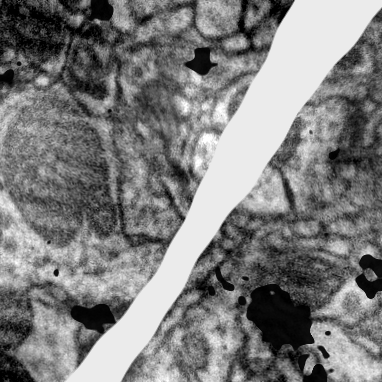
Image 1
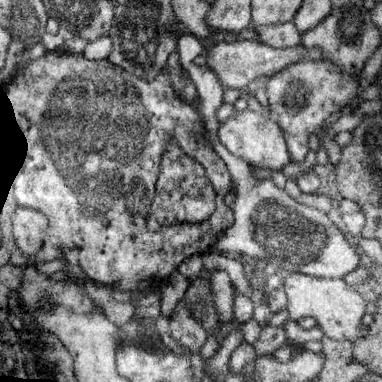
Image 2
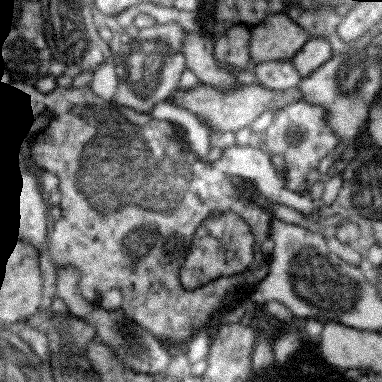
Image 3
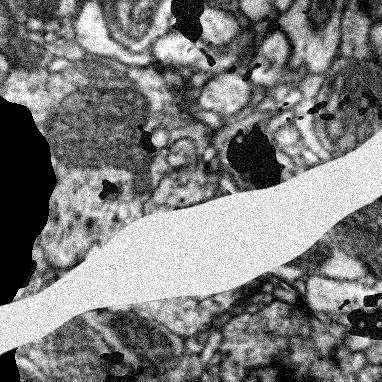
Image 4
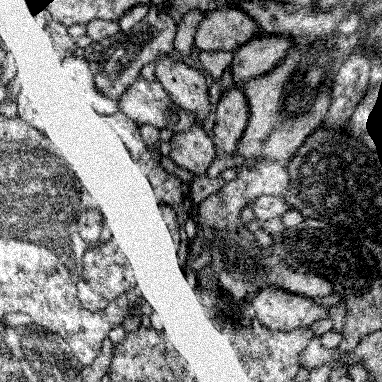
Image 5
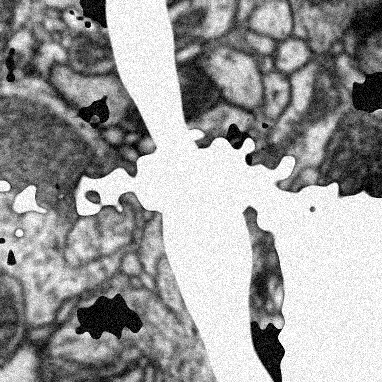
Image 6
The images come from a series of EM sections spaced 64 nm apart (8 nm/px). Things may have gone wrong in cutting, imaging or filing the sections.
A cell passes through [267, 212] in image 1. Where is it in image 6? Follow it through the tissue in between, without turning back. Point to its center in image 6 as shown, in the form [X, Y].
[222, 123]

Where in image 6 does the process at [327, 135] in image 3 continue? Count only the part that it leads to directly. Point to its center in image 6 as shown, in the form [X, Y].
[277, 86]

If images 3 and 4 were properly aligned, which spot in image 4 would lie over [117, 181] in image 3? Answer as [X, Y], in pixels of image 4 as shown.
[94, 143]

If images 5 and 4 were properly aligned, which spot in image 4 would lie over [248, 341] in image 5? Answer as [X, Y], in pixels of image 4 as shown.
[324, 335]

